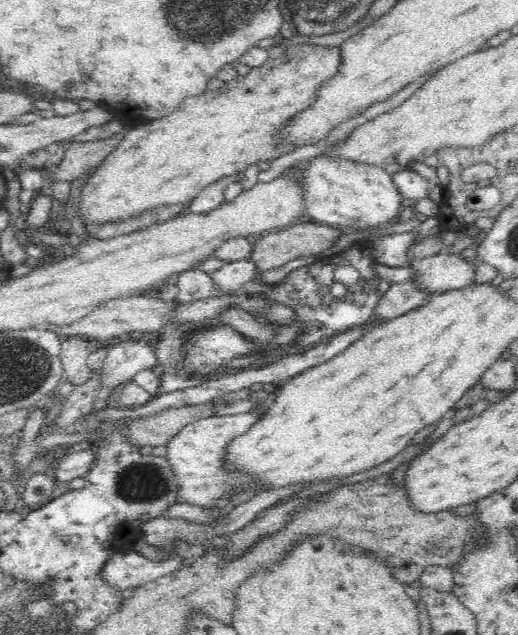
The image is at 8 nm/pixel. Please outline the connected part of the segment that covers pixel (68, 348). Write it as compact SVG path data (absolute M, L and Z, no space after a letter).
M65 336L61 341L59 357L64 367L63 380L73 385L81 385L89 381L92 372L87 367L87 356L91 353L93 343L79 336Z

